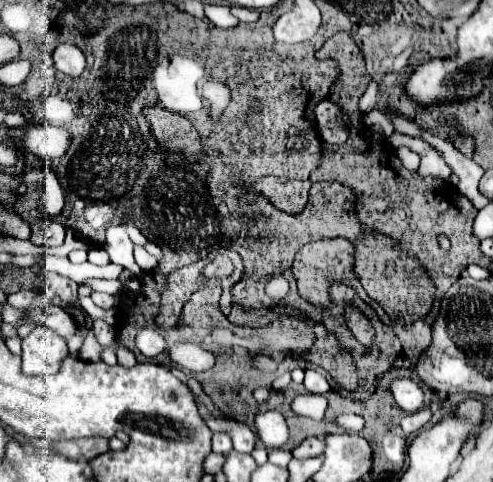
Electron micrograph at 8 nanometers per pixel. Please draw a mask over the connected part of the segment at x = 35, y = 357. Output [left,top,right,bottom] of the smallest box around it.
[23,326,67,376]

